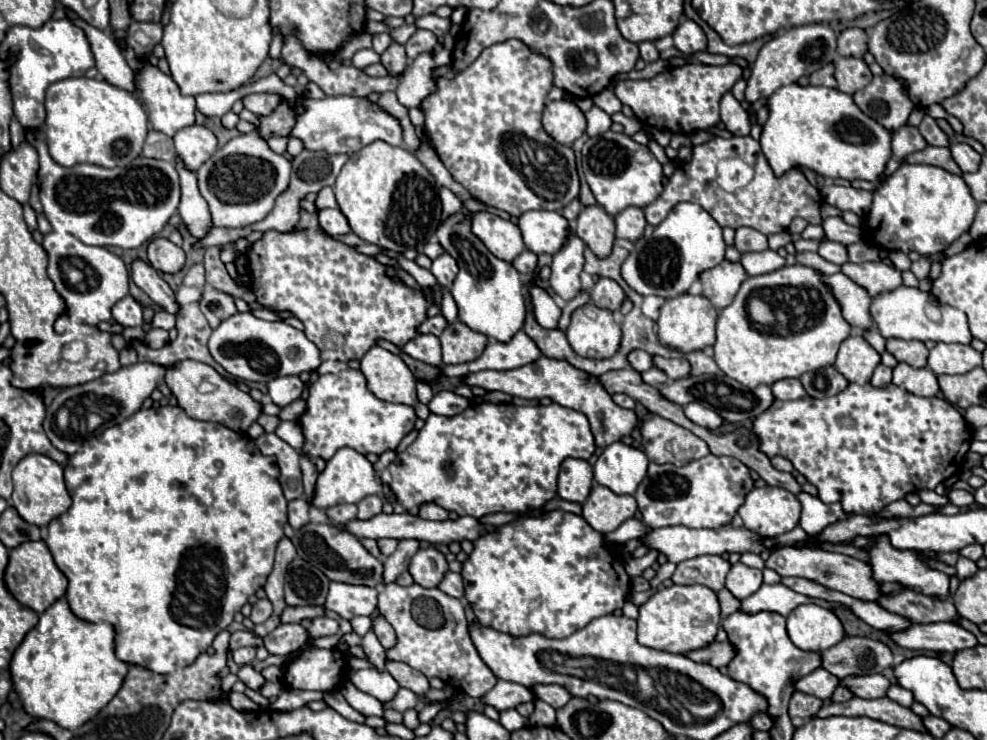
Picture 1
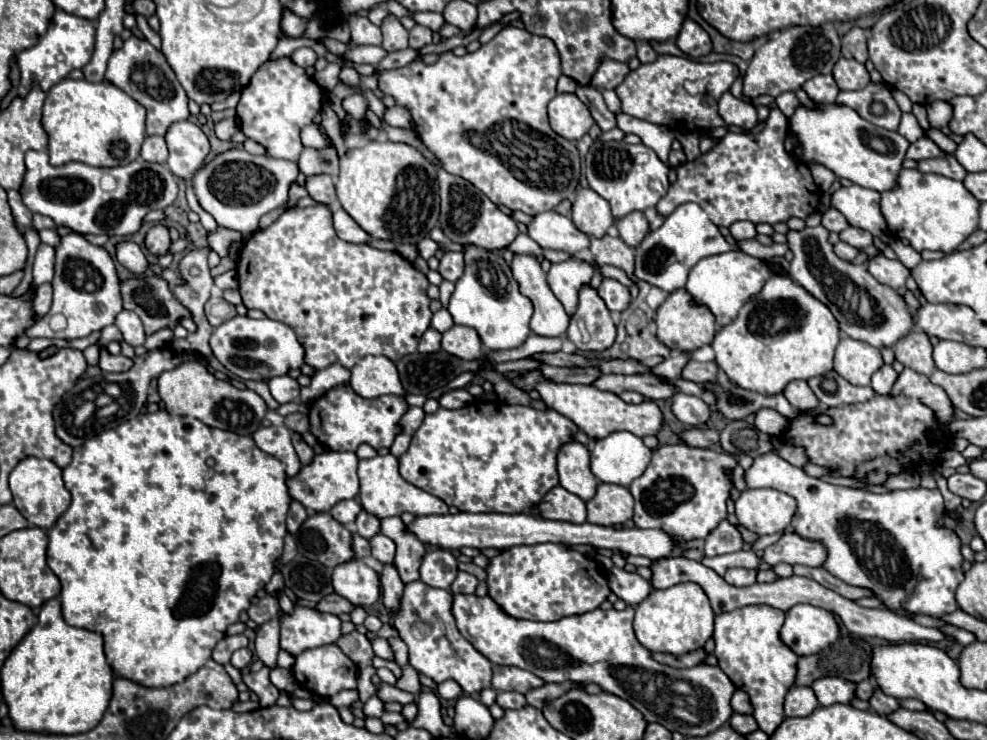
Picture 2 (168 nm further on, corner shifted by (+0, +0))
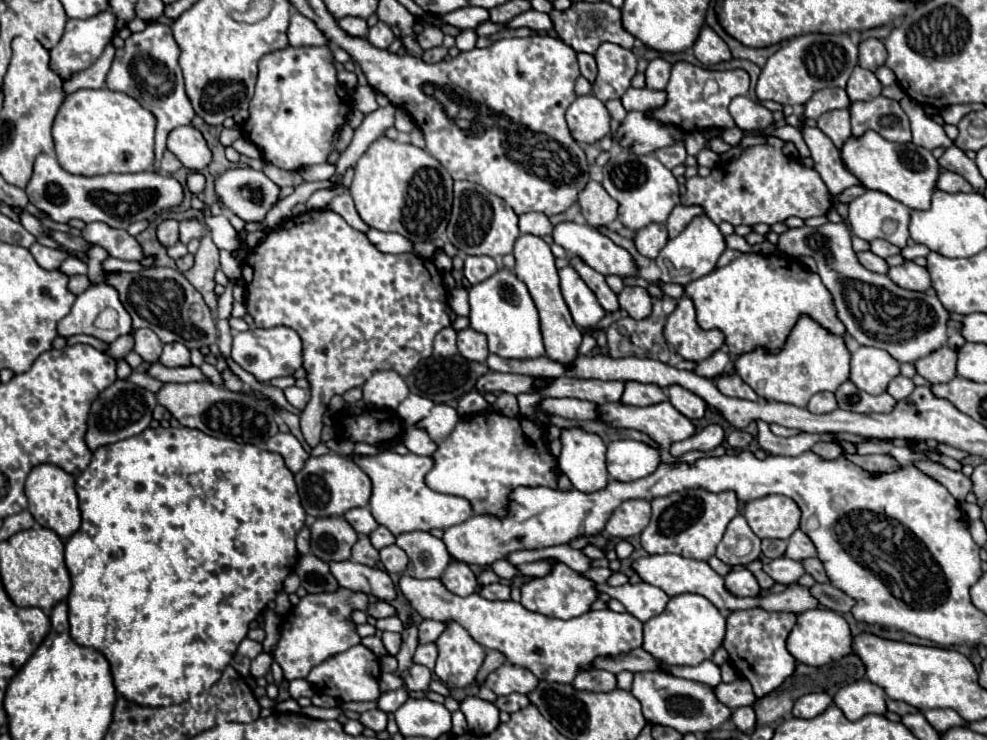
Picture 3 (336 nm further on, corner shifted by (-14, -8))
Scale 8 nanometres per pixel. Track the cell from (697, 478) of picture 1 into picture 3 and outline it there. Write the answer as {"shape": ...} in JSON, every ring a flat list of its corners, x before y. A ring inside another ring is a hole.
{"shape":[[685,490,651,500,653,516,641,534,641,546,647,554,679,554,693,560,709,560,721,542,727,524,737,516,737,496,733,492,711,494,707,490]]}

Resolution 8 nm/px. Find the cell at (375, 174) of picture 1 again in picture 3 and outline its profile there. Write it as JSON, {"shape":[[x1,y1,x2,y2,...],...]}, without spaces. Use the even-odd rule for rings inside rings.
{"shape":[[387,136,377,138,355,166,351,196,363,222,381,232,397,232,411,242,433,242,445,234,451,200,453,178,447,168,413,144,401,144]]}

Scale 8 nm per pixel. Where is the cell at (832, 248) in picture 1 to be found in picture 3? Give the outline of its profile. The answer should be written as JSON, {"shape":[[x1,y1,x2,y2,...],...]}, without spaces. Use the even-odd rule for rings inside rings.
{"shape":[[859,252,857,258,859,258,859,262,861,262,867,270,871,270,871,272,877,272,877,274,887,274,887,272,889,272,887,262,885,262,883,258,875,256,873,252]]}

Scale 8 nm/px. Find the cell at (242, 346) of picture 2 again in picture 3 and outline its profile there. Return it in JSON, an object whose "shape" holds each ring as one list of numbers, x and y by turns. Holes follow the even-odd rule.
{"shape":[[277,326,269,330,255,328,247,332,237,332,233,336,231,358,241,368,251,372,259,382,269,382,271,378,277,378,277,376,291,376,297,368,301,368,301,340,295,330,285,326]]}

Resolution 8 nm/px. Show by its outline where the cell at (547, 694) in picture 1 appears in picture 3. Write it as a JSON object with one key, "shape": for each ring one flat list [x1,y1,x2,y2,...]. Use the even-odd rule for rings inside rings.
{"shape":[[503,664,487,676,485,686,489,686,497,696,507,696,511,692,529,694,537,686,537,678,523,666]]}

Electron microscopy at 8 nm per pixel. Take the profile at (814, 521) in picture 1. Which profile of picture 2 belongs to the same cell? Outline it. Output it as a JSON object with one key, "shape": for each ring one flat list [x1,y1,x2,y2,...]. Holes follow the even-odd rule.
{"shape":[[777,452,757,456,753,460,753,466,745,472,745,480,747,480,747,488,769,486,797,500,797,512,793,516,791,528,799,536,817,540,829,550,823,568,829,570,833,576,841,578,851,586,873,590,877,598,883,600,891,610,905,608,909,612,927,614,933,618,957,610,955,590,963,580,963,572,961,572,963,556,959,552,961,542,953,530,941,528,943,522,947,520,947,510,943,506,943,496,939,490,917,488,917,490,893,490,893,492,873,494,865,490,833,486,821,478,807,476,801,468,795,468,783,458,779,458]]}

